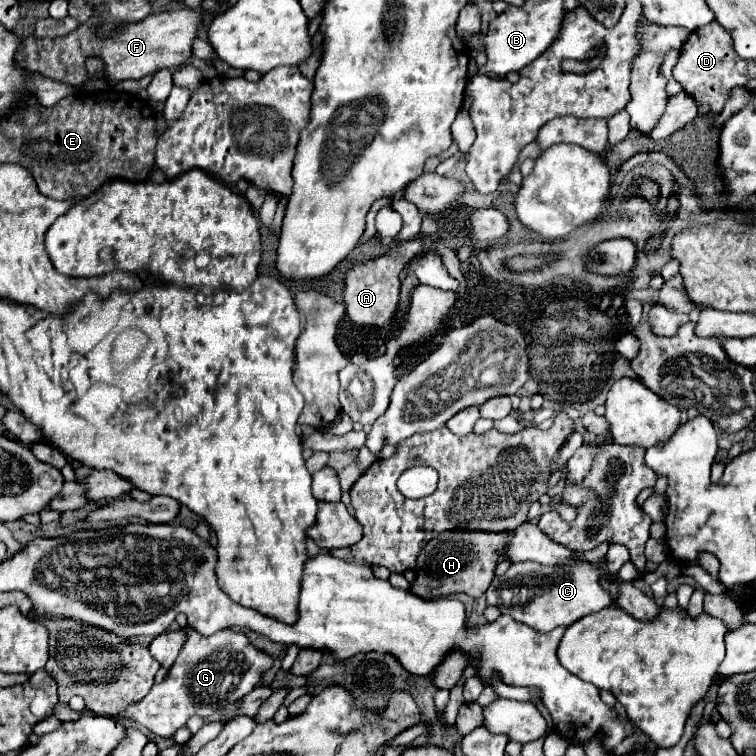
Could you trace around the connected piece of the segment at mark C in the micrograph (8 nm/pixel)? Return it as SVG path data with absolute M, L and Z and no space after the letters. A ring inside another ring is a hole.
M612 544L606 554L607 566L605 570L595 570L591 566L575 566L575 568L561 568L561 566L541 566L533 562L515 562L503 576L495 576L491 586L487 588L487 604L499 606L503 614L509 614L517 622L523 622L535 630L551 632L557 626L571 626L579 618L599 612L613 604L611 596L599 584L603 574L617 574L621 566L630 561L627 548L620 544Z

